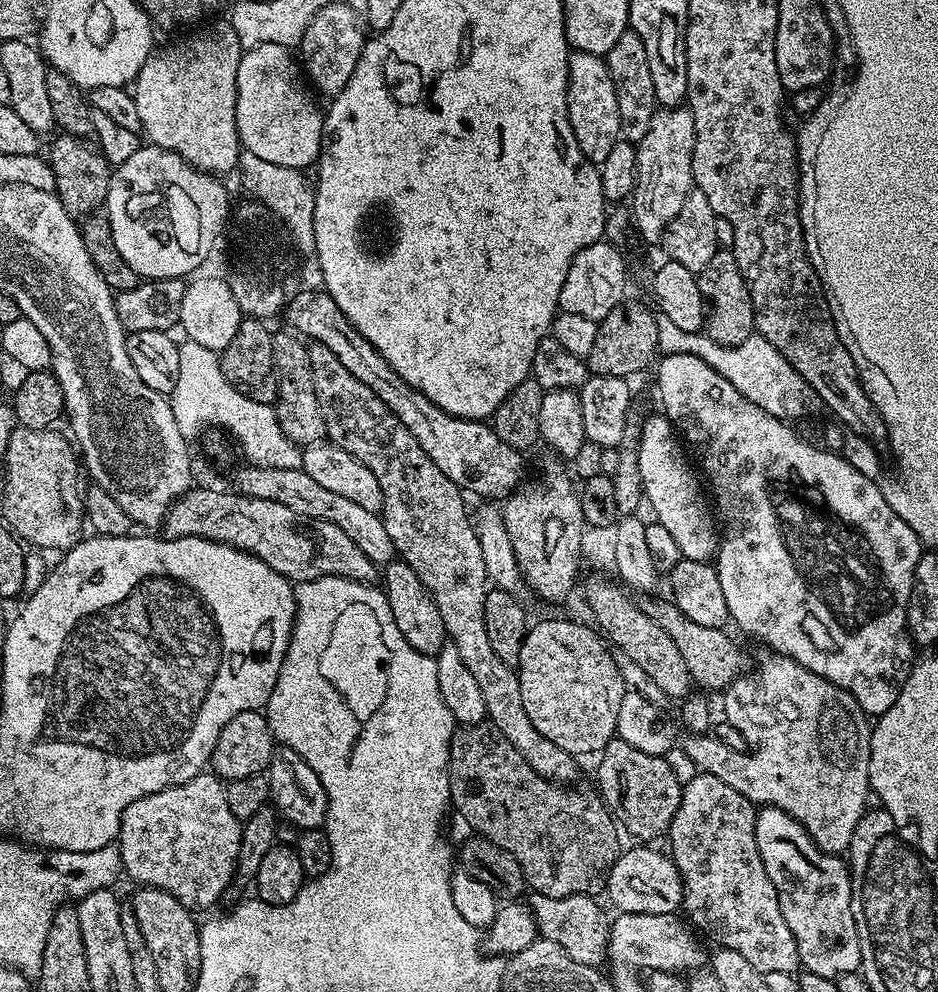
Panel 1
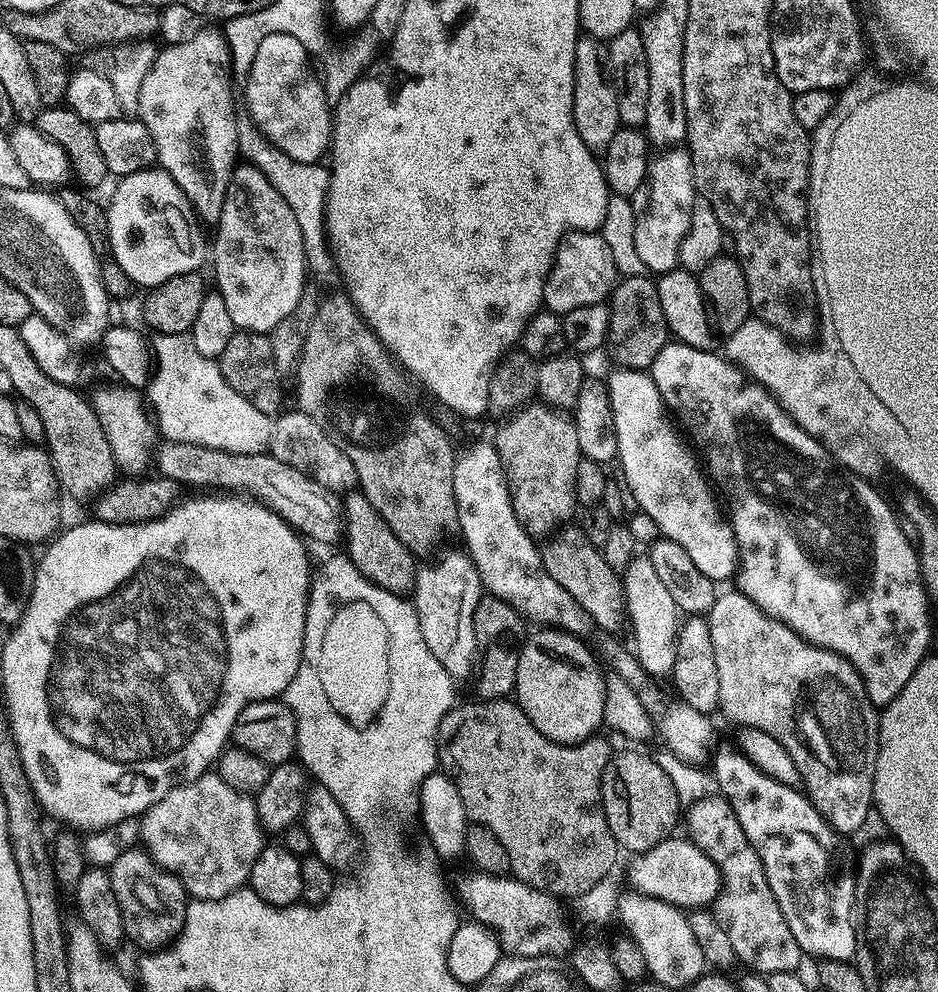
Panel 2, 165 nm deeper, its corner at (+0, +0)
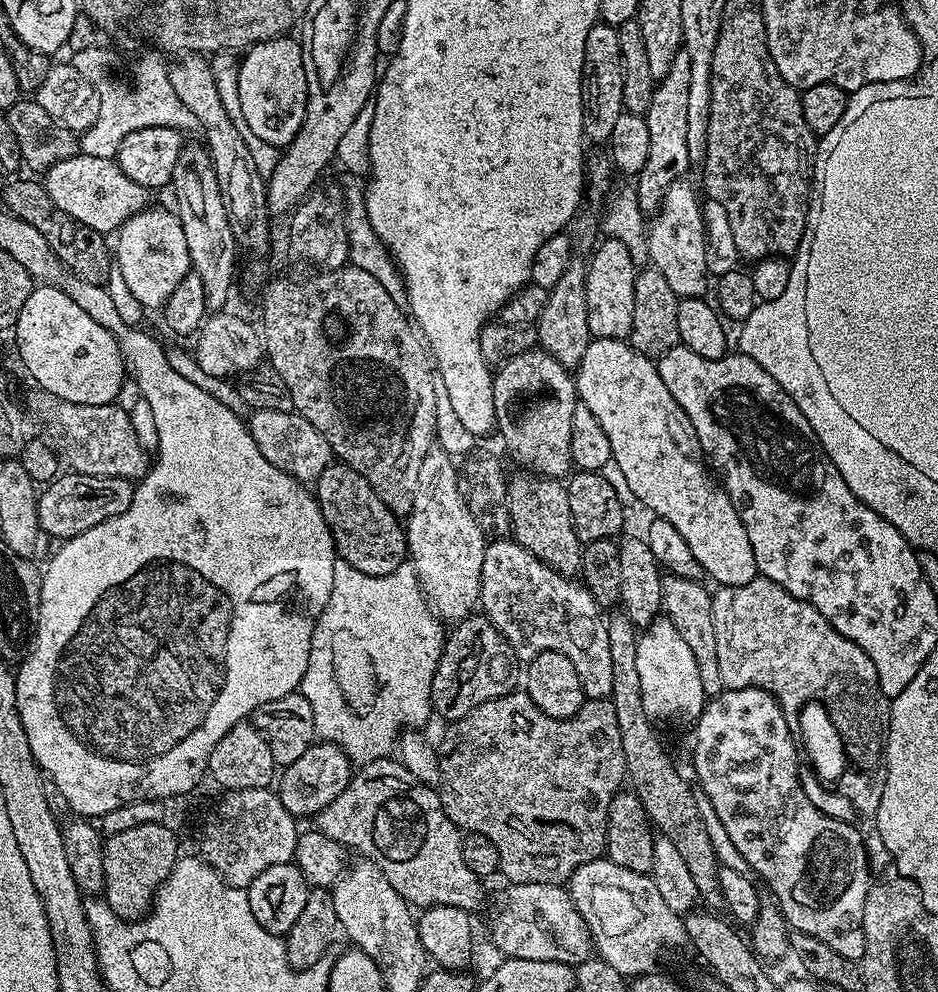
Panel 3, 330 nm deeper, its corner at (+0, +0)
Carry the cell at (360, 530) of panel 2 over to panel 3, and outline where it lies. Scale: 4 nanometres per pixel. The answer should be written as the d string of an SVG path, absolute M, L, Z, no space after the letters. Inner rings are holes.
M343 462L330 463L314 483L314 495L332 531L337 557L362 574L385 576L409 559L408 533L405 525L378 498L376 491L354 470Z

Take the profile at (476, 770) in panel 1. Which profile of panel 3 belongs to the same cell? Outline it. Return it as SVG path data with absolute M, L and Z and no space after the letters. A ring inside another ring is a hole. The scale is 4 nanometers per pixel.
M513 690L494 698L490 702L482 702L470 714L459 717L456 724L449 730L448 736L456 749L449 756L445 755L440 762L440 783L438 791L440 801L446 810L446 814L456 823L457 828L465 833L477 832L482 834L498 850L498 862L500 863L499 875L508 879L509 885L513 884L555 884L563 885L571 880L578 870L578 866L589 864L591 860L601 859L608 847L608 811L610 802L617 792L621 791L626 780L625 764L623 756L622 735L618 728L617 715L611 699L589 700L585 699L584 705L570 718L554 718L542 710L538 710L535 702L528 697L527 691Z

